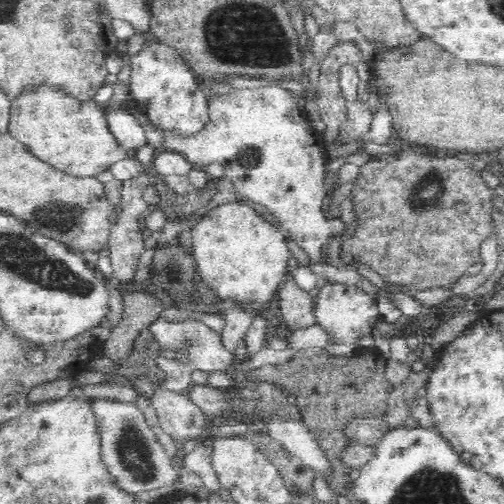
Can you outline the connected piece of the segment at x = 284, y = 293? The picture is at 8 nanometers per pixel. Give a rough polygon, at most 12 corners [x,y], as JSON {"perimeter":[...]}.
{"perimeter":[[292,276],[279,289],[286,328],[316,324],[315,293],[300,289]]}

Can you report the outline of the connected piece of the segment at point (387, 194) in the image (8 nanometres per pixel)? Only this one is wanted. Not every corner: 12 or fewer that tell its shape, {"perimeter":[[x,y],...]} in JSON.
{"perimeter":[[451,152],[371,157],[341,250],[386,283],[481,264],[494,191]]}

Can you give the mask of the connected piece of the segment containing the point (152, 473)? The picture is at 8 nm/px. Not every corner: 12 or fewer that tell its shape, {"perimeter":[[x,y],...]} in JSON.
{"perimeter":[[93,399],[102,460],[136,494],[178,481],[138,405]]}

